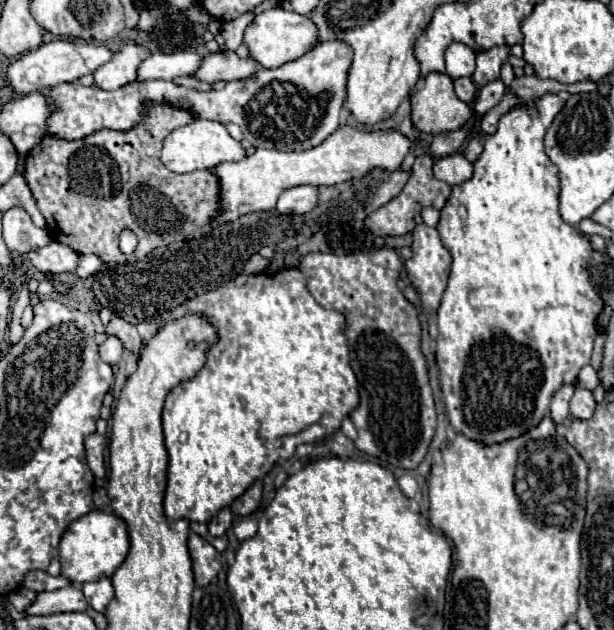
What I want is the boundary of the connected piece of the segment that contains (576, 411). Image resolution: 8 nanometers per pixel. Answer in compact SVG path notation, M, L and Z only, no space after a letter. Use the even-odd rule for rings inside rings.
M577 386L575 388L575 394L573 394L571 402L569 402L569 406L571 406L571 416L573 418L587 420L595 412L595 398L593 398L593 394L589 390Z

